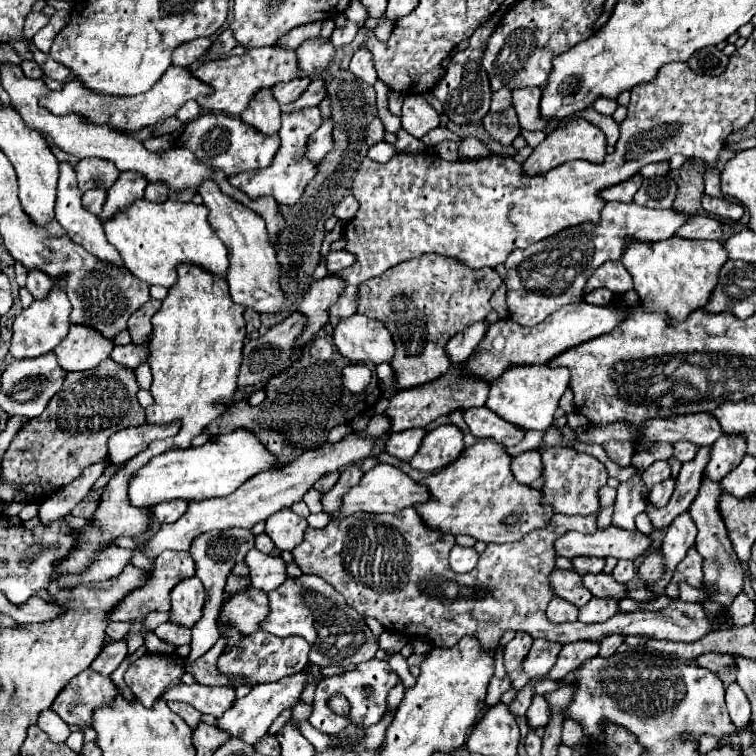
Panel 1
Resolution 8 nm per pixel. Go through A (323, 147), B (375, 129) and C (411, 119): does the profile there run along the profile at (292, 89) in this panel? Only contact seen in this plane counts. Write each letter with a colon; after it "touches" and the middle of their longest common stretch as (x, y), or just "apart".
A: apart
B: apart
C: apart

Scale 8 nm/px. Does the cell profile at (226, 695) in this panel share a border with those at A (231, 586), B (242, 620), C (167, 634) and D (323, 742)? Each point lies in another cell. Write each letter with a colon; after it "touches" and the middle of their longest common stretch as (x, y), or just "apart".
A: apart
B: apart
C: apart
D: apart

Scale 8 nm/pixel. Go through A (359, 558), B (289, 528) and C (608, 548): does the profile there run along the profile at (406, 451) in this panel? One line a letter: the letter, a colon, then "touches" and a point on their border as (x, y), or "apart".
A: apart
B: apart
C: apart

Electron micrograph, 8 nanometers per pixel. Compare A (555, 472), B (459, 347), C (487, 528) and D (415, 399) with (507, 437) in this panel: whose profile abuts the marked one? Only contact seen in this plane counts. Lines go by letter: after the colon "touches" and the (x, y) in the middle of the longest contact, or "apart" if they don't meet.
A: apart
B: apart
C: touches (492, 440)
D: touches (474, 406)

